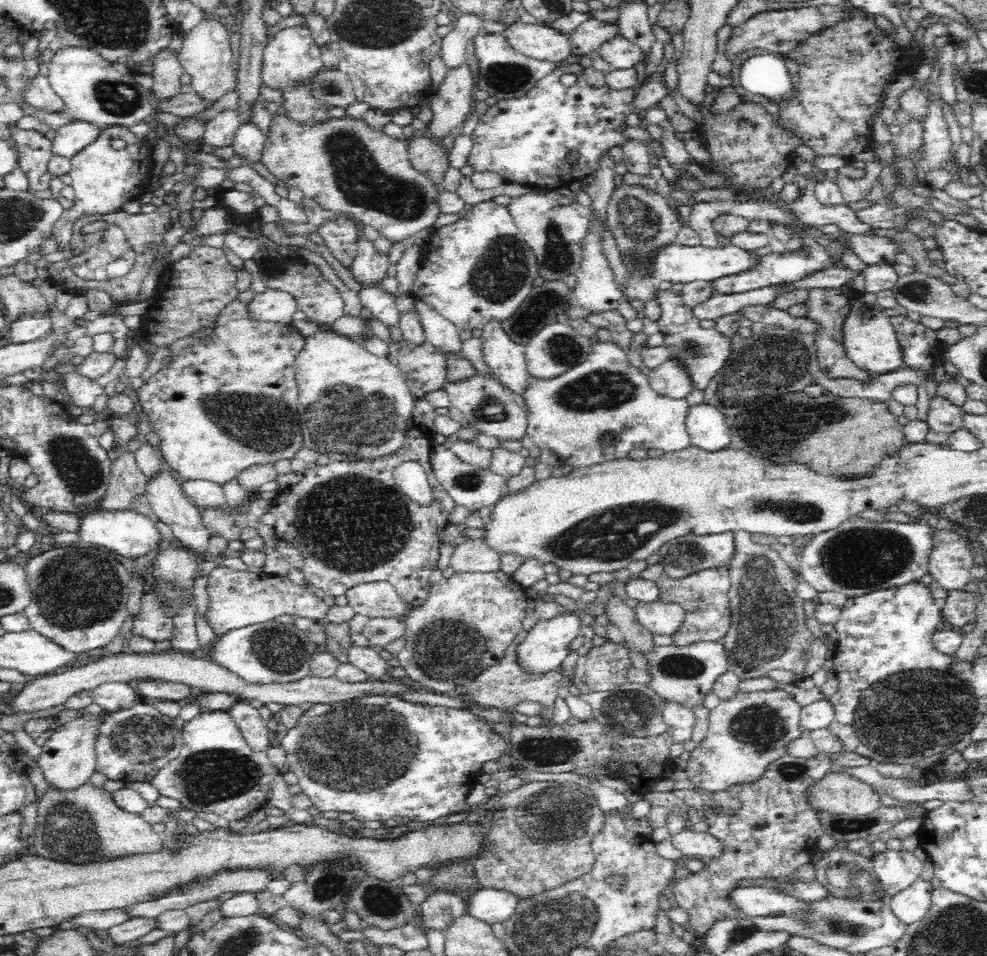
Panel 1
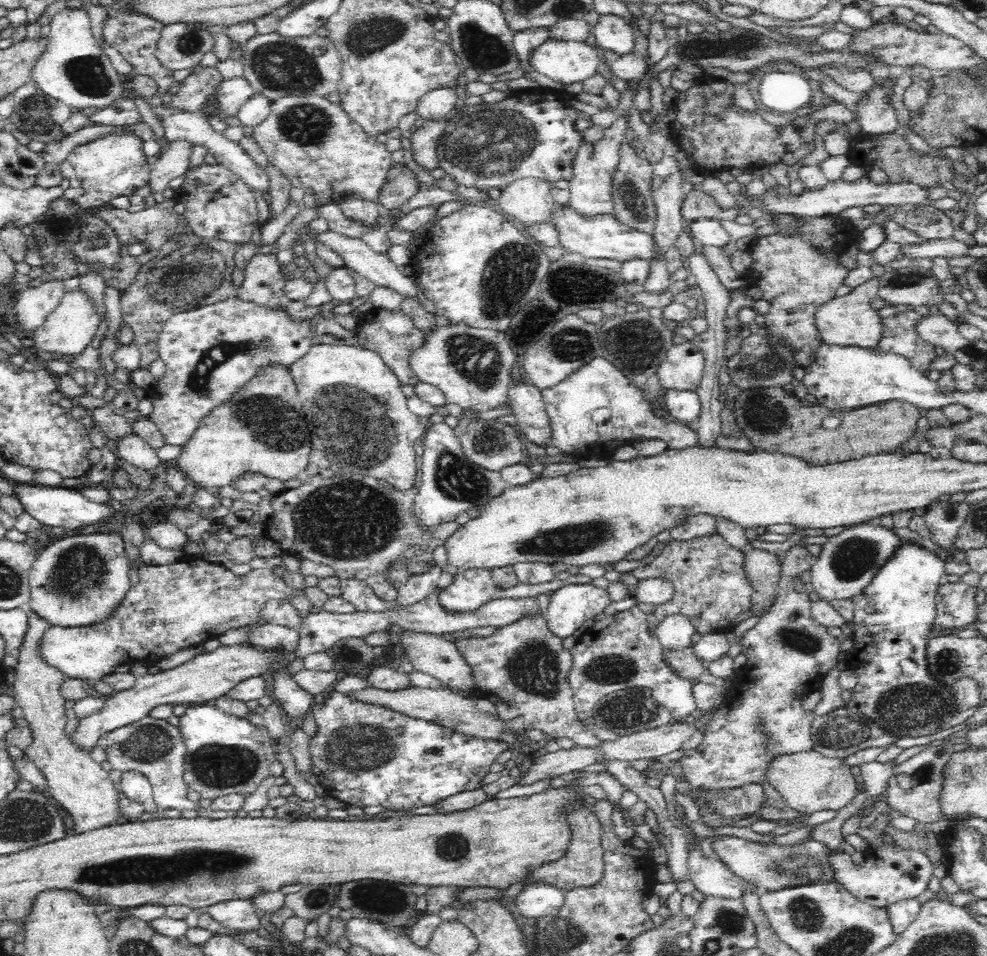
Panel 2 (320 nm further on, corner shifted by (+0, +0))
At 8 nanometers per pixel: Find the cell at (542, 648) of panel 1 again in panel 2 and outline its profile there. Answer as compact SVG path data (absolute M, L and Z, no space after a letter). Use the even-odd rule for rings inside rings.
M570 584L554 591L546 616L549 633L558 640L578 635L582 624L603 612L611 602L607 589L591 584Z

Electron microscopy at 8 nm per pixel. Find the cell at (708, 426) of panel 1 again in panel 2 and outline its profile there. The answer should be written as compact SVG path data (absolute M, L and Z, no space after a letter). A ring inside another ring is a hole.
M666 389L664 394L664 409L680 425L688 426L696 430L700 425L700 414L702 414L702 403L697 392Z

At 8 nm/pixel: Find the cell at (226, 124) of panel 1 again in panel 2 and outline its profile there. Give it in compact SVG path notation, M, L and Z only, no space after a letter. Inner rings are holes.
M243 77L224 79L216 92L218 114L222 120L234 118L242 105L256 94L249 82Z

